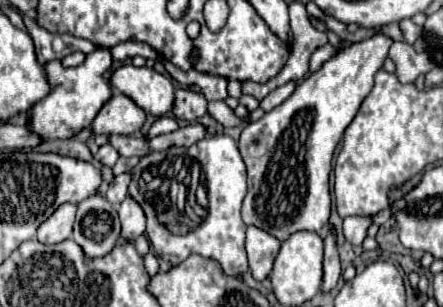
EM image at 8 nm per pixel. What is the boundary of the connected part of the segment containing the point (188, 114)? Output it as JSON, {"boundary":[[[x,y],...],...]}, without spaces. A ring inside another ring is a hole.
{"boundary":[[[179,88],[175,92],[173,114],[177,120],[193,122],[193,120],[205,116],[205,112],[207,112],[207,100],[203,98],[201,92],[193,92],[187,88]]]}

